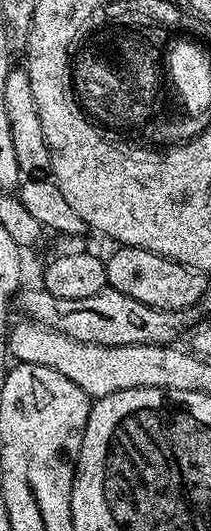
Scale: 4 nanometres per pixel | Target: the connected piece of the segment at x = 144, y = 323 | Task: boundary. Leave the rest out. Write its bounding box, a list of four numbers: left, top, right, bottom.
[17,286,192,346]

